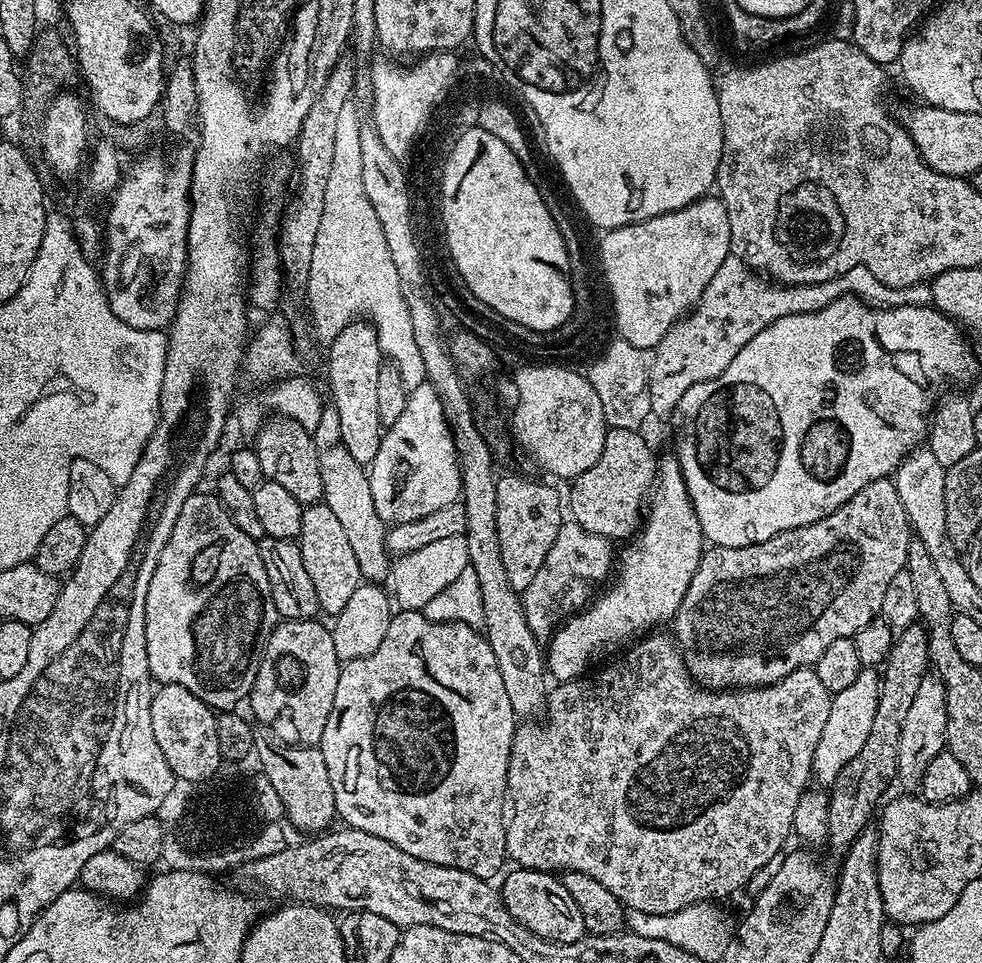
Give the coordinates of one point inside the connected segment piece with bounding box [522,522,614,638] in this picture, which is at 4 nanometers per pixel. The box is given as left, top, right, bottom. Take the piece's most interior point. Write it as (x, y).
(579, 561)

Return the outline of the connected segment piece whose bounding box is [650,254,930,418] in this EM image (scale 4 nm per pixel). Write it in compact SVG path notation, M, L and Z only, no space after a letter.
M729 254L726 262L718 266L714 278L710 278L710 286L706 286L696 307L687 316L677 320L676 325L654 349L656 361L650 373L651 415L656 418L675 417L682 402L682 394L686 394L686 390L692 386L698 386L698 382L718 378L718 374L722 374L722 370L734 362L738 350L742 350L742 346L746 346L754 334L766 330L770 322L790 314L817 312L830 306L830 302L839 296L850 295L859 296L865 302L879 302L886 308L897 308L899 304L928 304L930 288L927 283L911 284L907 290L885 288L881 280L866 270L866 266L854 266L836 280L821 284L781 286L769 282L761 273L747 268L737 256Z

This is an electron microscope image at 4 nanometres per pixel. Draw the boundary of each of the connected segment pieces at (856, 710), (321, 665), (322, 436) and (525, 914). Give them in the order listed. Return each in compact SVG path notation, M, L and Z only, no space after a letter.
M861 667L853 684L833 695L822 738L818 738L818 750L814 750L812 775L817 785L835 784L838 774L842 774L844 767L858 758L858 750L866 746L866 738L870 738L870 726L874 726L874 710L878 710L881 683L881 677L873 669Z
M280 620L267 633L258 656L256 677L252 683L250 705L259 723L272 729L272 735L287 744L319 745L322 730L326 730L326 718L330 718L330 706L334 706L334 689L338 686L338 674L342 661L334 650L334 638L327 627L314 620Z
M325 406L316 420L316 428L313 427L311 433L314 450L318 450L318 471L322 474L322 503L330 506L330 511L338 517L338 523L343 527L346 539L354 549L354 559L358 561L361 577L368 582L387 581L390 576L390 553L386 546L388 528L384 520L378 518L365 465L354 462L350 450L346 450L342 442L338 410Z
M519 866L511 870L512 873L509 871L503 877L504 885L499 885L498 891L504 905L517 922L526 926L526 930L532 930L534 934L554 942L574 942L583 938L586 933L582 910L578 910L574 897L571 896L570 890L566 890L564 881L559 875Z

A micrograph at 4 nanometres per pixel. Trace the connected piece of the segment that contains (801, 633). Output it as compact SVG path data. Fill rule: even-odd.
M891 479L875 480L854 498L850 498L838 510L834 510L826 518L822 518L813 524L807 524L794 530L780 532L774 538L766 538L766 542L758 542L754 546L708 546L704 549L704 555L700 558L700 565L690 578L690 586L686 590L686 598L682 598L682 606L678 606L676 615L670 621L674 639L684 653L684 661L689 674L697 684L709 690L735 690L737 688L763 688L766 684L777 684L786 674L790 674L799 668L811 668L816 665L818 658L822 658L822 652L830 642L838 642L838 638L852 638L858 630L865 628L871 620L881 615L880 607L882 598L885 597L887 587L893 581L894 576L905 571L908 563L908 547L914 538L912 525L908 523L908 515L902 506L902 498L898 498L898 490Z

